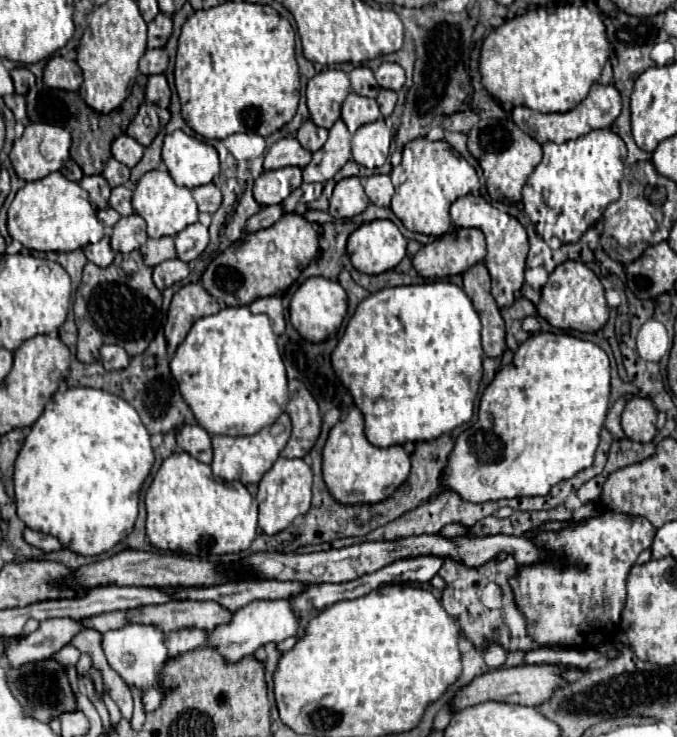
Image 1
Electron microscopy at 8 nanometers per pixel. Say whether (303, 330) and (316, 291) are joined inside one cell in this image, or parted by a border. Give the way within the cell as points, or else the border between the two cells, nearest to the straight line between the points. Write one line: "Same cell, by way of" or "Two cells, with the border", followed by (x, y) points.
Same cell, by way of (307, 325)

